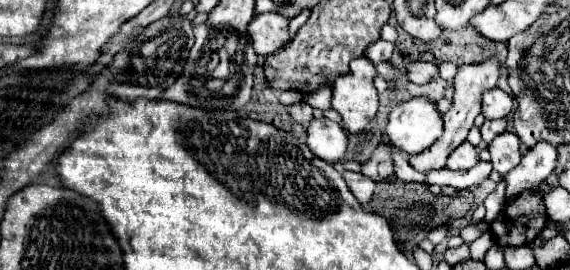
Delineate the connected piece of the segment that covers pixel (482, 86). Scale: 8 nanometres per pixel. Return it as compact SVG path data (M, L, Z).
M492 56L492 58L488 58L484 62L478 62L478 64L462 64L458 68L458 74L454 78L454 104L444 114L444 136L440 140L436 140L428 150L424 150L424 152L420 152L416 156L410 156L410 164L418 172L428 172L432 168L444 168L446 166L448 154L452 154L458 148L458 144L462 144L466 140L468 130L474 124L476 114L480 114L480 104L478 104L480 94L484 90L496 86L496 82L500 78L500 70L502 70L502 64L500 64L498 56Z

